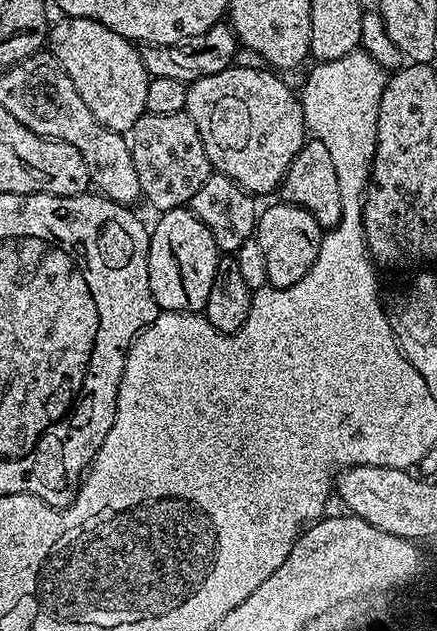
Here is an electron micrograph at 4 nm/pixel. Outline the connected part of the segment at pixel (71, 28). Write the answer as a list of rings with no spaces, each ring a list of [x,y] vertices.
[[[64,16],[48,30],[47,47],[58,58],[62,70],[70,74],[74,90],[82,94],[82,102],[90,106],[90,114],[110,130],[131,133],[134,122],[146,111],[146,90],[150,79],[142,66],[141,49],[122,34],[114,34],[102,22],[90,18]]]

